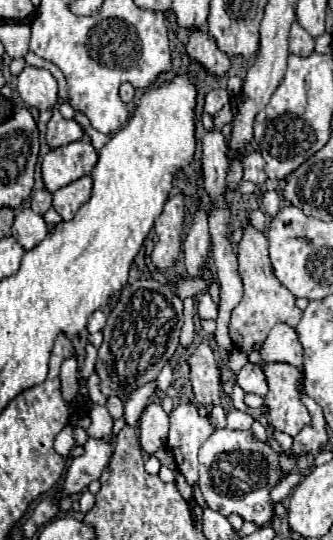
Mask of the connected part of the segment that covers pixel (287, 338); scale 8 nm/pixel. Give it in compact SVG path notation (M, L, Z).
M276 324L270 330L260 354L266 362L288 362L298 368L302 366L302 346L294 328L288 324Z

